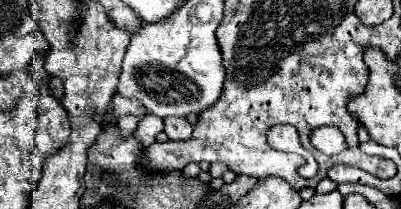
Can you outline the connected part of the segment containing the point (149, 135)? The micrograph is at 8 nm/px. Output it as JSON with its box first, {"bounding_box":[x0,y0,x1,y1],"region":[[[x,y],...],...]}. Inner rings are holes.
{"bounding_box":[134,115,164,147],"region":[[[144,115],[138,123],[138,129],[134,131],[134,135],[144,143],[144,147],[154,143],[156,133],[164,131],[164,119],[156,117],[156,115]]]}

